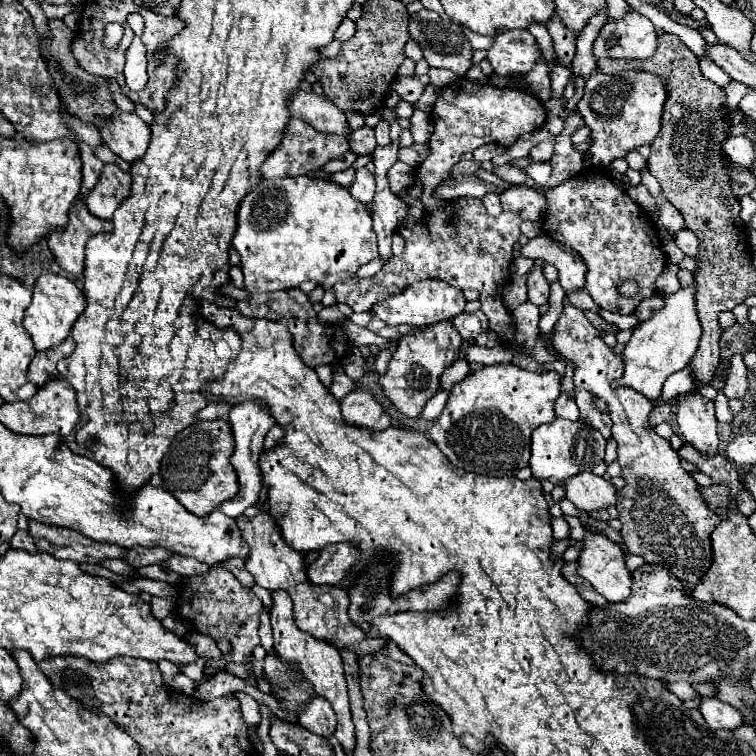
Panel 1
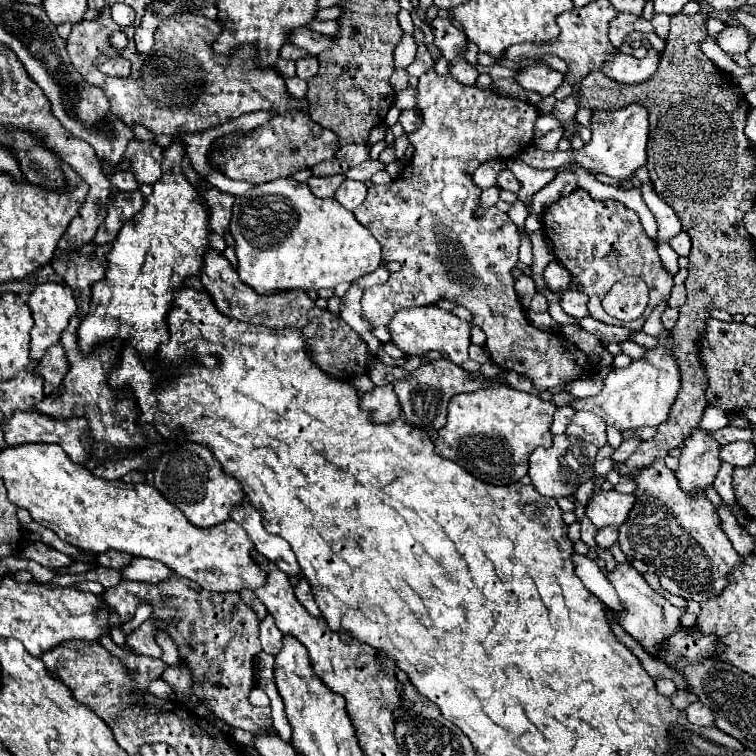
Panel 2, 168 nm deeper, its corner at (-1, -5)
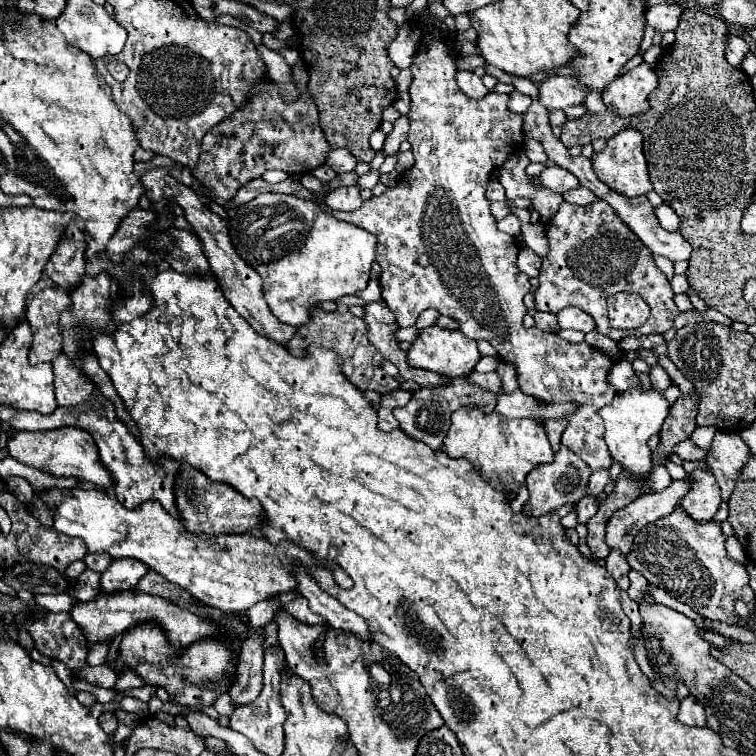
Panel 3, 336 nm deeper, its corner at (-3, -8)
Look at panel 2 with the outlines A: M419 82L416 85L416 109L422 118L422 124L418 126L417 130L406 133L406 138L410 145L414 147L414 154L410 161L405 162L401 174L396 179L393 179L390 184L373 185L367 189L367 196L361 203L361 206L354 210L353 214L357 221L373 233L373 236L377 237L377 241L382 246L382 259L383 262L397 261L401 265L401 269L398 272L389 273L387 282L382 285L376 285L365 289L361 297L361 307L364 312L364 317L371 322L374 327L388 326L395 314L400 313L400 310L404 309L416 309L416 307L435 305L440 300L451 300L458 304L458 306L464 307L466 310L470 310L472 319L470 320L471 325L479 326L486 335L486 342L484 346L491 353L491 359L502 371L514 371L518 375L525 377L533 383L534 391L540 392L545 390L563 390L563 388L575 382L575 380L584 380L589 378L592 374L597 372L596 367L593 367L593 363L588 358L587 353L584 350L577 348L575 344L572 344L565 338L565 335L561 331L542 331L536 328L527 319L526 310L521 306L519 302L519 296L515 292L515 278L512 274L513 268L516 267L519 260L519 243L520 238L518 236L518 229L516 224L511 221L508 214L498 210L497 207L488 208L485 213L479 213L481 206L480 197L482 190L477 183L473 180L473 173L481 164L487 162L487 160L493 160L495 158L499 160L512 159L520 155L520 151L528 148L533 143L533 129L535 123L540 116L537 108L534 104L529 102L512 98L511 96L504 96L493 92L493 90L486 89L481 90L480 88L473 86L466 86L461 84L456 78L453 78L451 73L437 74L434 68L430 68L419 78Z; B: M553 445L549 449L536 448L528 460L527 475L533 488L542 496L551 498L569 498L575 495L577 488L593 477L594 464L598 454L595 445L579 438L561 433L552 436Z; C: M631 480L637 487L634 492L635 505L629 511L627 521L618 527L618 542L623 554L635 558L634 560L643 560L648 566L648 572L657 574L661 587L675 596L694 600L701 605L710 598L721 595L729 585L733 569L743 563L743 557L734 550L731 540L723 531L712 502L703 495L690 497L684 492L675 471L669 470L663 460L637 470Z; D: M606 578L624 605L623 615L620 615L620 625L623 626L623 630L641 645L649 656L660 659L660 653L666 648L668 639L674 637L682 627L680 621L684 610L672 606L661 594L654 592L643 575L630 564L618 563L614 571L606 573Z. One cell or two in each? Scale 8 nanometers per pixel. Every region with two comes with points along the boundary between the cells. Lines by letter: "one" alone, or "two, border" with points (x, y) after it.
A: one
B: one
C: one
D: one

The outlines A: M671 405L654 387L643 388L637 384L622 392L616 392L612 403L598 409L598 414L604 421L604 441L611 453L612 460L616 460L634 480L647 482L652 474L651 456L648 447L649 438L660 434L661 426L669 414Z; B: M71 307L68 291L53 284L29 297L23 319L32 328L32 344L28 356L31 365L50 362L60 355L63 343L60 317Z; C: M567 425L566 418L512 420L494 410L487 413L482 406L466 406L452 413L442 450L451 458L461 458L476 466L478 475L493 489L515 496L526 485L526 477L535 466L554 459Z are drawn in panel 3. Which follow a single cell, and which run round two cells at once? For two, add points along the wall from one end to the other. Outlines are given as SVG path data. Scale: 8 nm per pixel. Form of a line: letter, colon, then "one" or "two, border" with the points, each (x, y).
A: one
B: one
C: two, border (543, 421), (548, 442), (554, 452)

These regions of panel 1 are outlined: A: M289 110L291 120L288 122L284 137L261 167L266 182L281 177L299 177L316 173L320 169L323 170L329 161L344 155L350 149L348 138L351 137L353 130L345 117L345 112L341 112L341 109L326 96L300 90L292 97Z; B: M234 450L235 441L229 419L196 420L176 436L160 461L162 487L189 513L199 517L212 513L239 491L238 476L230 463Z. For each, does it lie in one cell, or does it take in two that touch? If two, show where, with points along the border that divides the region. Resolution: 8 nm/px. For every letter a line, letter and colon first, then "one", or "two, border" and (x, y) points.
A: two, border (291, 118), (300, 118), (313, 128), (326, 133), (339, 134), (347, 139)
B: one

